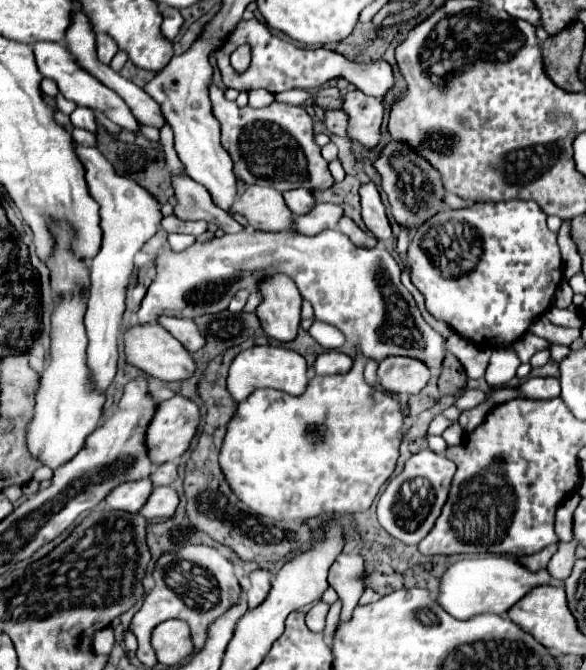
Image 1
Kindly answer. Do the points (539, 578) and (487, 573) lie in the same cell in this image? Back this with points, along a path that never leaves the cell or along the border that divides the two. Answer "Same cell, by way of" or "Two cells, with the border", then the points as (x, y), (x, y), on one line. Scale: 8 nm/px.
Same cell, by way of (513, 574)

